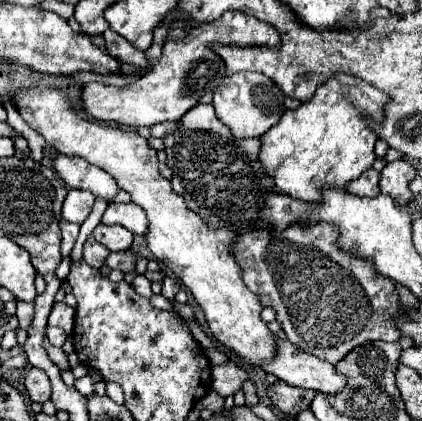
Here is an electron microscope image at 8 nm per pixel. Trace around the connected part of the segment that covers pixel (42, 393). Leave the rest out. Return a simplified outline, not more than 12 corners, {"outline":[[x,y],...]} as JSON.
{"outline":[[30,368],[26,388],[32,402],[50,400],[52,384],[44,370]]}

